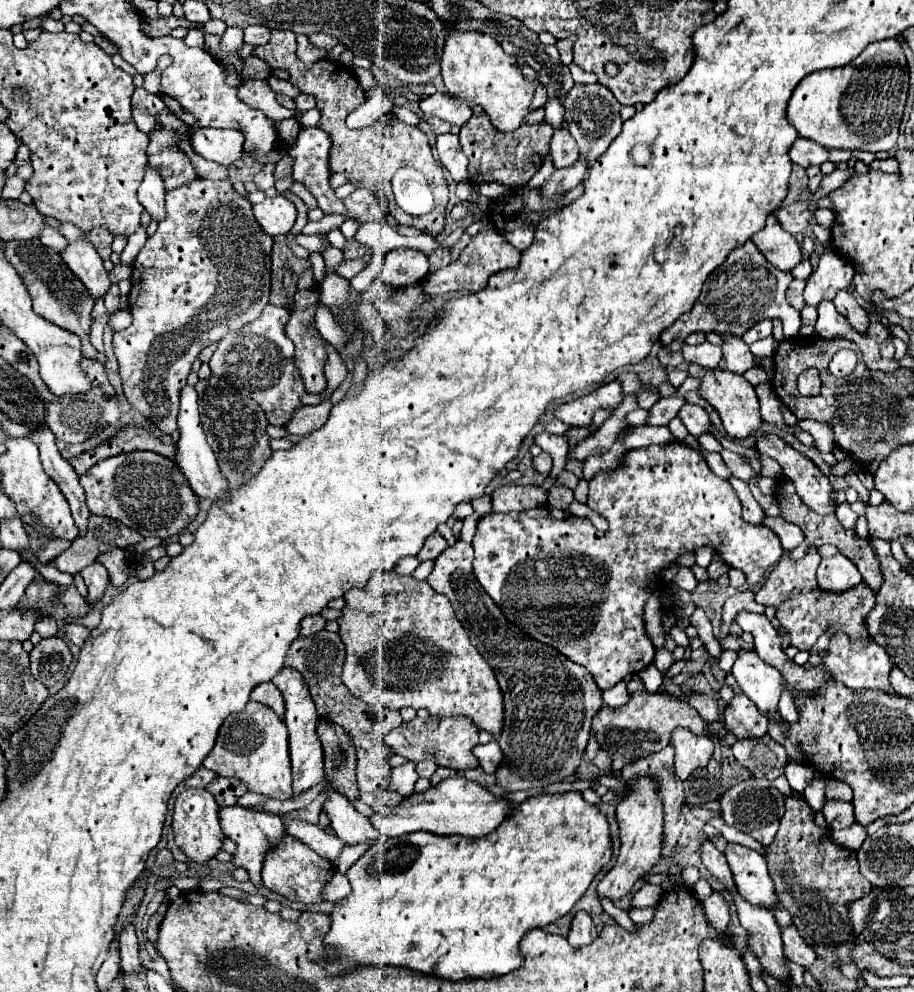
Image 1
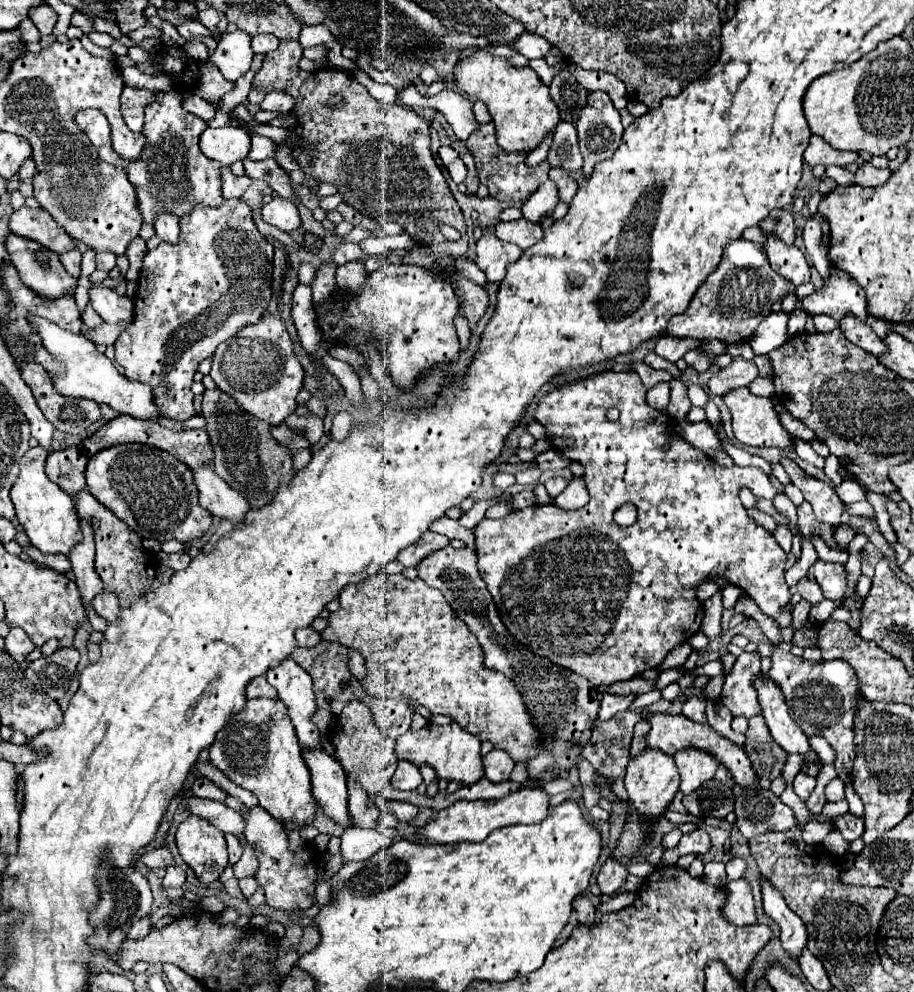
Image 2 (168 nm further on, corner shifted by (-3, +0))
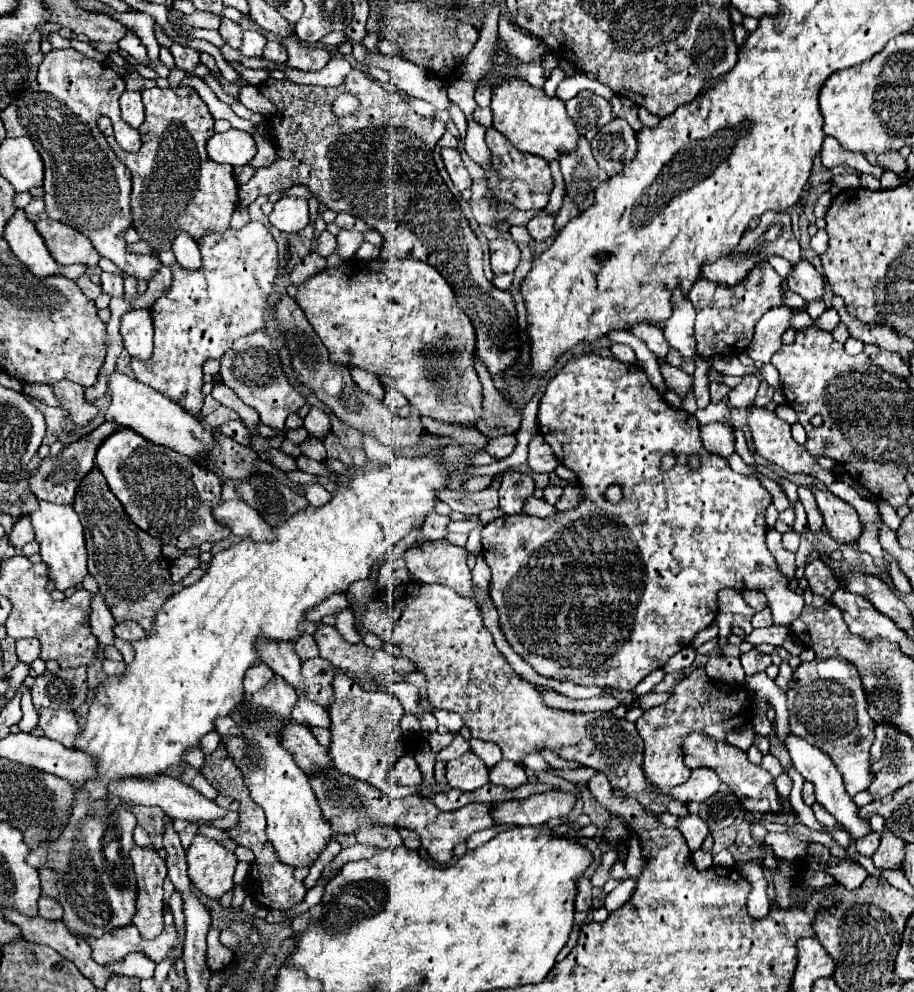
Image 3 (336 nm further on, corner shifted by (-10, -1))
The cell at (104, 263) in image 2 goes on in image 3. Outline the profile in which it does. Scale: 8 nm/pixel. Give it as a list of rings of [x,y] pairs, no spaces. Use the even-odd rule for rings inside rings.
[[[102,272],[100,278],[102,278],[102,290],[104,290],[106,294],[110,294],[110,296],[118,296],[118,298],[124,296],[124,280],[122,280],[122,276]]]

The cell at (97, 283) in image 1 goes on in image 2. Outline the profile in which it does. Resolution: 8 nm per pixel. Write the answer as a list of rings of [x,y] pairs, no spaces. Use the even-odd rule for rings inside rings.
[[[91,283],[89,299],[93,309],[107,321],[131,321],[133,319],[133,303],[127,297],[119,297],[113,289],[105,287],[103,283]]]

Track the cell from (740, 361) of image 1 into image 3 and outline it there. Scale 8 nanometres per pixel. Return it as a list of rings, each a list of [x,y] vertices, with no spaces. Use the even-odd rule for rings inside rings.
[[[746,374],[744,376],[744,382],[736,388],[732,388],[730,396],[728,396],[728,404],[734,406],[734,408],[748,408],[752,406],[754,398],[756,398],[756,392],[758,392],[758,376],[756,374]]]

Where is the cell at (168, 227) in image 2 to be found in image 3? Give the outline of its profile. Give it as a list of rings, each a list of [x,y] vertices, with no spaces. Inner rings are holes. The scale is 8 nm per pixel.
[[[178,234],[174,244],[172,244],[172,252],[178,260],[180,266],[184,266],[186,270],[198,270],[200,268],[200,250],[198,244],[188,236],[188,234]]]

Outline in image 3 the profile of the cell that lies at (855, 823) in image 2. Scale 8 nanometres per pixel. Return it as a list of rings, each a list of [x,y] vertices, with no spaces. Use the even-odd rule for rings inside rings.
[[[870,832],[866,838],[860,838],[860,840],[856,842],[856,852],[858,852],[860,856],[872,858],[872,854],[874,854],[876,848],[878,848],[878,844],[880,844],[880,834],[878,834],[878,832]]]

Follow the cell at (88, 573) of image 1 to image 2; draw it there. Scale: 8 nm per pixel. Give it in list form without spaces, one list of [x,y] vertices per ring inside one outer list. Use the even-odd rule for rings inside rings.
[[[109,591],[99,593],[99,595],[93,599],[93,607],[95,607],[95,611],[97,611],[101,617],[105,617],[109,623],[115,623],[115,621],[117,621],[119,601],[117,601],[115,593],[109,593]]]

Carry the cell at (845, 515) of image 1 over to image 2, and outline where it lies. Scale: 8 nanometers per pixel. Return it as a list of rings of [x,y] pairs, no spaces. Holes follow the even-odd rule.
[[[839,525],[839,527],[835,529],[835,539],[837,539],[837,543],[839,543],[841,547],[849,545],[849,541],[851,541],[853,537],[855,537],[855,529],[849,527],[849,525]]]

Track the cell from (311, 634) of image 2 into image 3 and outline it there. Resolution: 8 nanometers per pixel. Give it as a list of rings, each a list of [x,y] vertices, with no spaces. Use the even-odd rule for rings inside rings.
[[[310,634],[300,636],[300,638],[296,640],[296,644],[294,644],[294,650],[296,650],[296,654],[300,656],[302,662],[318,656],[318,646],[316,646],[316,642],[314,642],[314,638],[312,638]]]

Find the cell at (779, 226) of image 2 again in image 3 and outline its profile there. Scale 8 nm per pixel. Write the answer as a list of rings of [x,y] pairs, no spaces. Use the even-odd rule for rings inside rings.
[[[768,212],[760,216],[760,224],[752,230],[746,230],[744,236],[740,238],[740,244],[732,254],[718,258],[716,262],[704,262],[704,270],[700,270],[700,278],[716,282],[716,284],[726,284],[726,286],[736,286],[744,282],[744,278],[750,274],[752,266],[764,262],[768,256],[780,256],[786,258],[788,262],[796,264],[800,260],[800,244],[792,234],[790,228],[790,216],[786,212]]]

